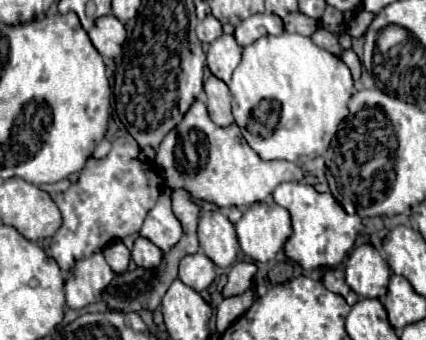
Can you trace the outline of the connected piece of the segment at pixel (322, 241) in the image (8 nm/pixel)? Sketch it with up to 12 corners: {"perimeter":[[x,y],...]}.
{"perimeter":[[283,182],[285,256],[309,272],[341,264],[365,230],[331,192]]}

